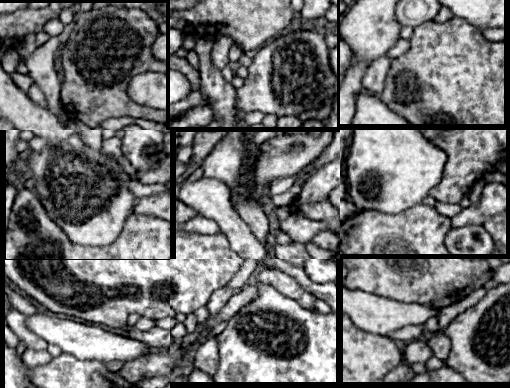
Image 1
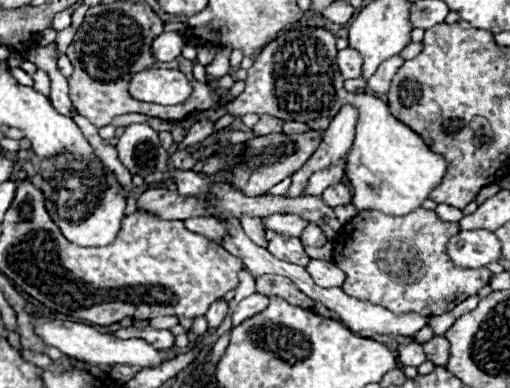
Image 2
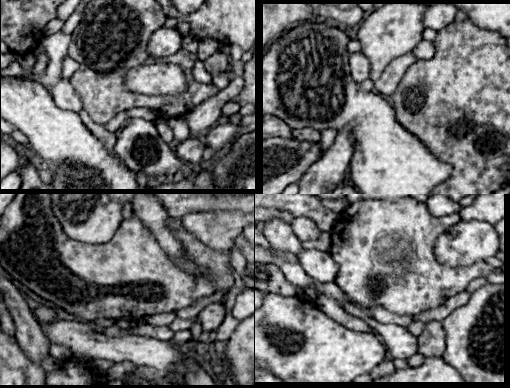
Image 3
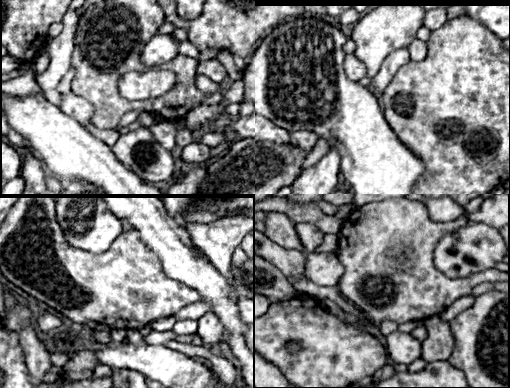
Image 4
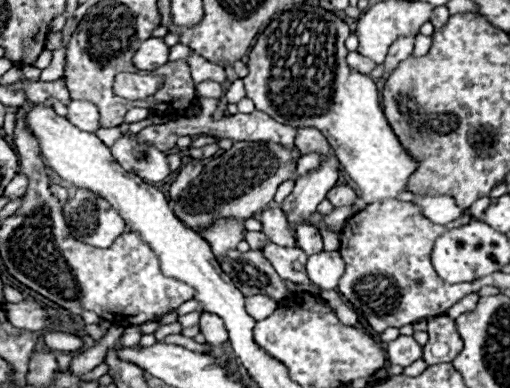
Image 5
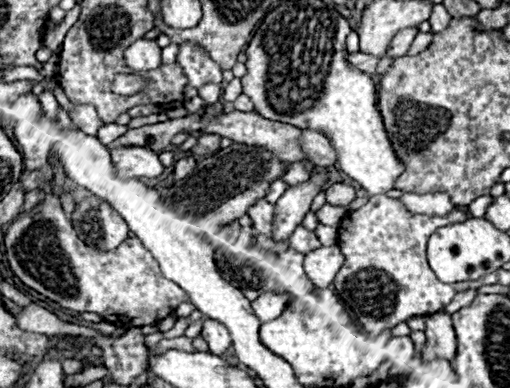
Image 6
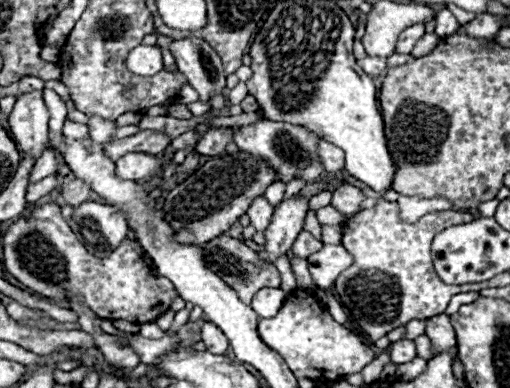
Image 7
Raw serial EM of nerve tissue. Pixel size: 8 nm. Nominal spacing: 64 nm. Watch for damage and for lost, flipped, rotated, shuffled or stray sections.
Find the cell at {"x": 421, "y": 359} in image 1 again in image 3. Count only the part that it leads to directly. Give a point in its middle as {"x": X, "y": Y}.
{"x": 401, "y": 345}

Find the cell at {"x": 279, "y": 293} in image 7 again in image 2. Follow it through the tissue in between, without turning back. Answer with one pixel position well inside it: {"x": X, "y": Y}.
{"x": 255, "y": 304}

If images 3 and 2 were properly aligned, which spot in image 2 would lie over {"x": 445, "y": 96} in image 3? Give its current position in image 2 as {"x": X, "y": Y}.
{"x": 438, "y": 92}

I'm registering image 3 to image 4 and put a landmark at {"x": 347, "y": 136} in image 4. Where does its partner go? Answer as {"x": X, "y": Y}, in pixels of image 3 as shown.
{"x": 355, "y": 135}

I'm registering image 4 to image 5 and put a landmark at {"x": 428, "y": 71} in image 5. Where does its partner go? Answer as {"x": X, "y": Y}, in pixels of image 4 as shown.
{"x": 427, "y": 76}

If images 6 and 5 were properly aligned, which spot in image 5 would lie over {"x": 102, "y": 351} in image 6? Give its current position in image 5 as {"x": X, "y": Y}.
{"x": 99, "y": 349}

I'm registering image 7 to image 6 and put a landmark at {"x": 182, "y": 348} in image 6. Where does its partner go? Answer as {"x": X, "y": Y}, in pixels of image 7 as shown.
{"x": 179, "y": 346}

